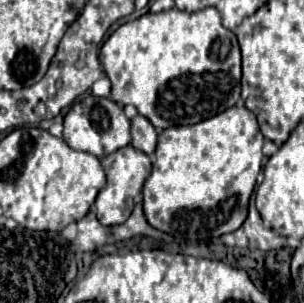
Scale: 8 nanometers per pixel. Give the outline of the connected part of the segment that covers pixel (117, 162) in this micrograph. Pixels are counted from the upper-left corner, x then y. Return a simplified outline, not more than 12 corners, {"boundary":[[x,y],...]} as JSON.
{"boundary":[[130,144],[106,156],[106,188],[94,202],[100,224],[132,214],[150,158]]}

